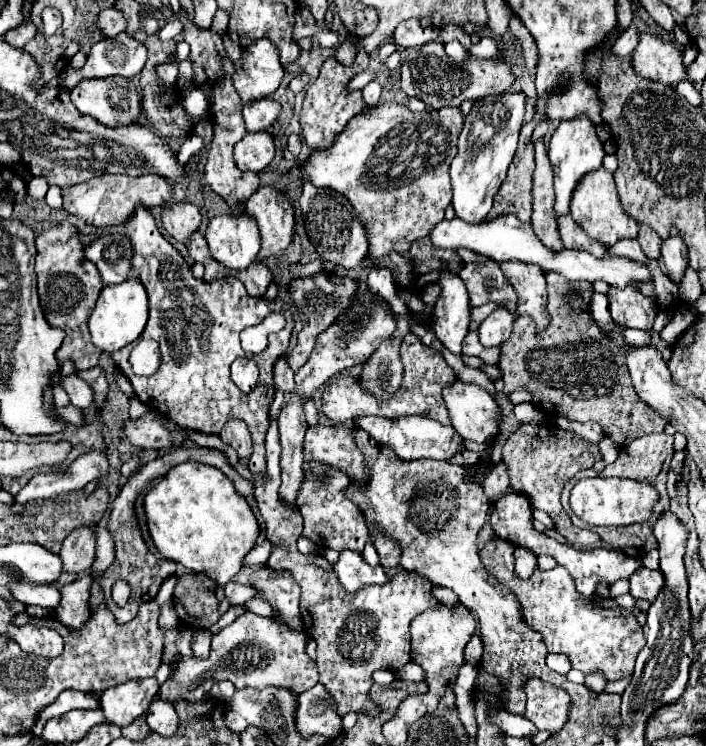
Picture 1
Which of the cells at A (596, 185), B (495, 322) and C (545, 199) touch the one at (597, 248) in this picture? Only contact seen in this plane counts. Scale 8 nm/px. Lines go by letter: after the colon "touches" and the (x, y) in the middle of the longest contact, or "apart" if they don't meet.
A: touches (586, 232)
B: apart
C: touches (558, 234)

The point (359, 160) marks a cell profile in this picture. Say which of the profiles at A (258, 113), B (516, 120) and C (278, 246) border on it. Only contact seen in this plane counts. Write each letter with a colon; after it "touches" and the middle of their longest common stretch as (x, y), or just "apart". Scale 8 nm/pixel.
A: apart
B: touches (453, 158)
C: touches (279, 190)

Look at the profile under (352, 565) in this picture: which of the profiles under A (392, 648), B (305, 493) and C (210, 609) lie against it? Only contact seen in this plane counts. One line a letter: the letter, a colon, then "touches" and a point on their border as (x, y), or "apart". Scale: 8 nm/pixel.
A: touches (356, 590)
B: touches (350, 549)
C: apart

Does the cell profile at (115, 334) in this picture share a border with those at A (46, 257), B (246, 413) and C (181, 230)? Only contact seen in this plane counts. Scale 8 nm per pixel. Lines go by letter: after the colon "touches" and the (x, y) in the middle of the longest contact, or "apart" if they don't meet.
A: touches (87, 325)
B: touches (147, 301)
C: apart

